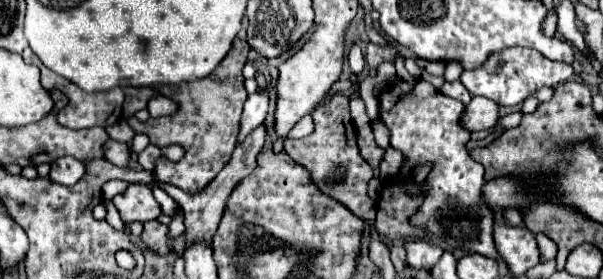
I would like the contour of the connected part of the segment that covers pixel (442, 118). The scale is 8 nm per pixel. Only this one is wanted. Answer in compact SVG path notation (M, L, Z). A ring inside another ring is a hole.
M420 78L412 84L398 80L378 96L378 102L380 120L390 130L390 146L404 154L402 166L414 170L418 164L432 164L432 170L426 176L428 192L424 194L424 202L418 212L410 216L410 224L424 228L428 236L442 240L450 250L462 248L464 252L478 252L482 256L502 260L492 238L494 212L482 200L484 168L470 158L466 150L470 132L460 126L460 114L466 106L444 96Z

